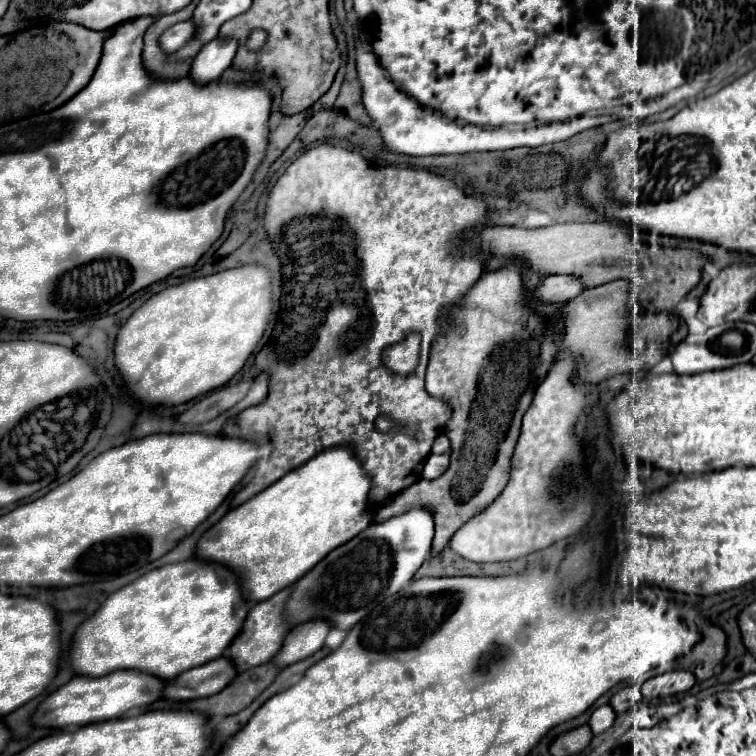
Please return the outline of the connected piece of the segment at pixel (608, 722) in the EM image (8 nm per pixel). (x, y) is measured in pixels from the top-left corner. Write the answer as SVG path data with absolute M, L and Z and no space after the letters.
M604 705L604 707L594 709L594 713L590 717L590 727L598 735L598 733L604 733L606 729L610 729L614 725L614 719L616 719L614 709L610 705Z

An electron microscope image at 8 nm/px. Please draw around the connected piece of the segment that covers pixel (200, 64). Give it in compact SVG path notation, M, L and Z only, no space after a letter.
M212 39L206 43L200 53L194 57L190 77L196 83L210 83L222 75L226 67L230 67L234 55L238 51L238 41L236 39Z

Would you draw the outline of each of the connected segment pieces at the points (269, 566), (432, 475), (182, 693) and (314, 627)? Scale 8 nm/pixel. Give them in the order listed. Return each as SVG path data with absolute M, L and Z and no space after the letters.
M332 447L318 453L298 469L286 473L282 479L266 487L262 493L254 495L246 503L230 509L214 527L210 527L198 541L198 559L212 559L216 563L228 565L228 569L240 575L240 585L244 597L252 603L272 597L276 591L294 585L304 577L328 551L340 547L348 539L356 537L372 523L372 513L368 509L370 479L360 467L360 459L352 455L352 447Z
M444 453L444 455L430 455L426 459L422 475L426 479L436 479L436 477L440 477L446 471L446 467L448 467L448 453Z
M228 657L214 659L212 663L204 663L204 667L194 667L184 671L176 679L168 681L164 687L164 697L174 701L190 701L198 697L210 697L222 691L228 683L238 675L236 665Z
M314 619L308 623L296 625L288 633L284 647L276 655L274 663L280 667L288 667L290 663L296 663L304 657L314 655L316 651L320 651L324 647L324 641L326 641L326 635L330 629L332 629L332 623L322 621L322 619Z

